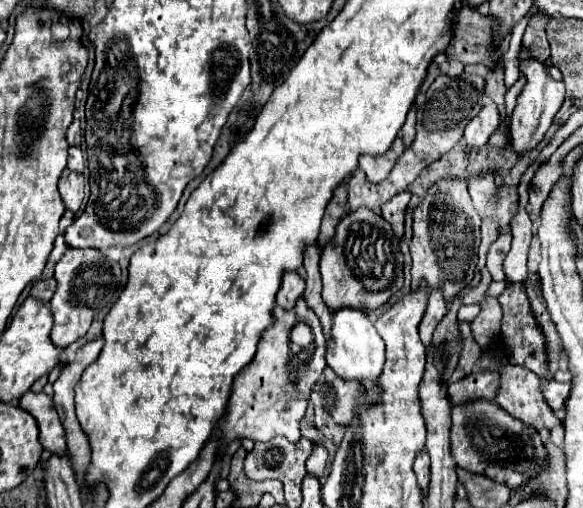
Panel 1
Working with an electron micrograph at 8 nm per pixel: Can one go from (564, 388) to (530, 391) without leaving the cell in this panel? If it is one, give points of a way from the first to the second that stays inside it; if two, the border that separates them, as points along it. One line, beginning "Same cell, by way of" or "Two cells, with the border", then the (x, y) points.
Two cells, with the border (543, 383), (541, 386), (542, 395), (546, 403), (557, 416), (561, 417)

